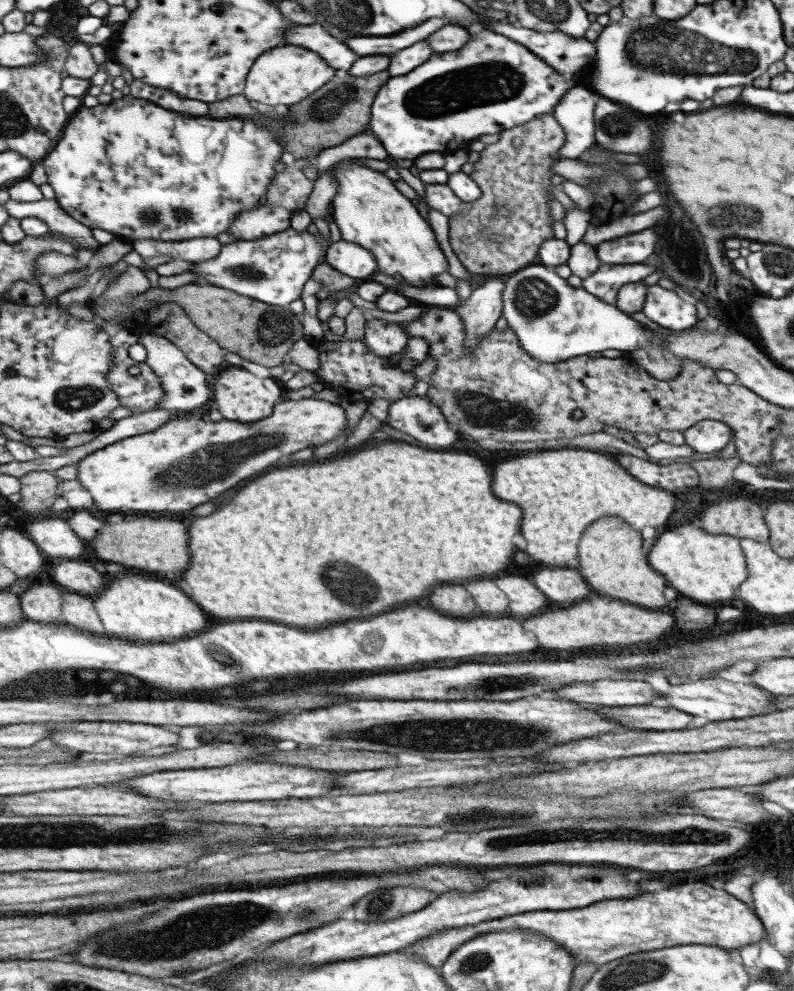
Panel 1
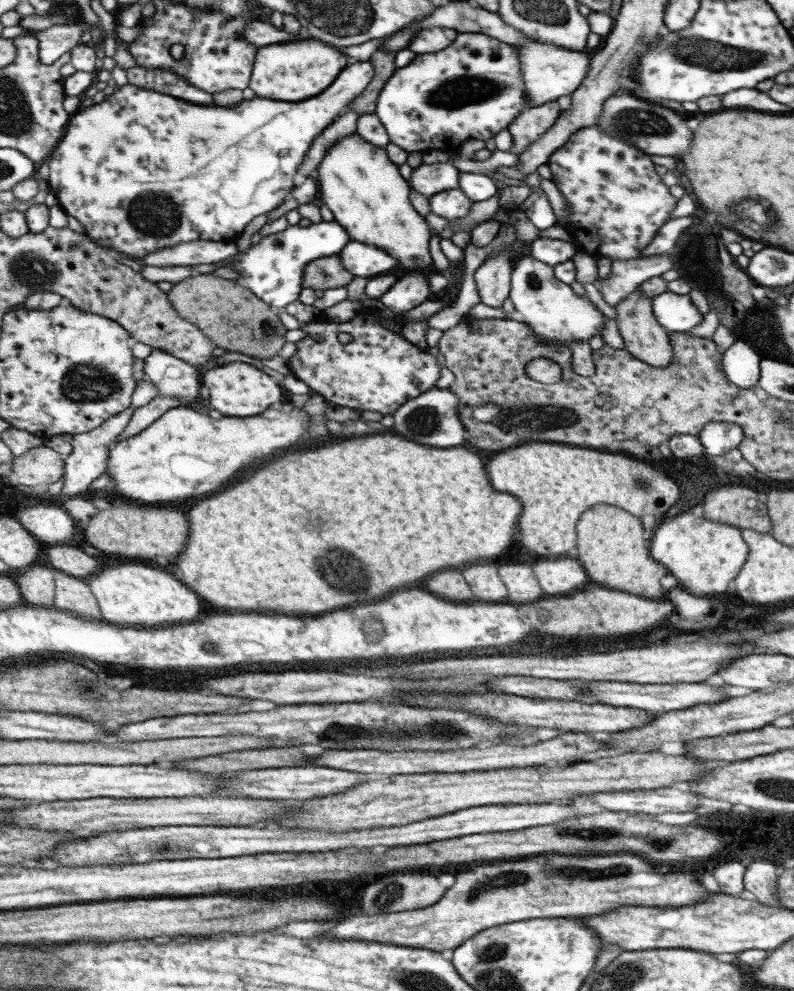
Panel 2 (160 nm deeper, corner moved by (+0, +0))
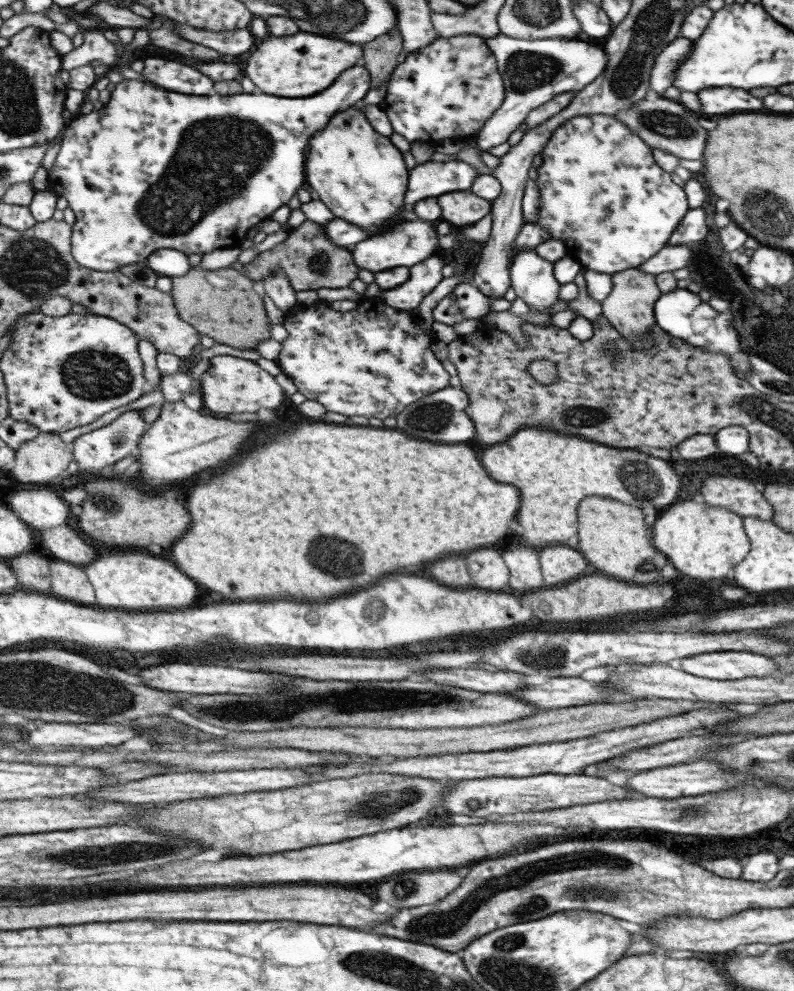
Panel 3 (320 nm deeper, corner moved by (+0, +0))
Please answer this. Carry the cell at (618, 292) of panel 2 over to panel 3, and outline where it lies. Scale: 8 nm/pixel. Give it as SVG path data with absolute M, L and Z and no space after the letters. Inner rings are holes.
M665 245L649 260L639 264L637 269L645 274L655 276L660 272L679 270L688 264L691 249L689 245Z

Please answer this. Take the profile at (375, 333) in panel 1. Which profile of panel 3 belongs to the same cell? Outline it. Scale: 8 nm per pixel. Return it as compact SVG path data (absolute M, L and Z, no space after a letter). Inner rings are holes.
M461 283L432 307L433 320L453 327L464 318L482 319L490 313L489 297L470 283Z

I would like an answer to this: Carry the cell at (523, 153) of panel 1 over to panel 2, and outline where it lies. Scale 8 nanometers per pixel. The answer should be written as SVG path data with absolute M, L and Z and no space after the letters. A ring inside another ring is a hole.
M555 100L526 109L506 128L513 139L513 146L509 150L511 153L517 154L525 150L539 135L547 131L557 120L560 106Z

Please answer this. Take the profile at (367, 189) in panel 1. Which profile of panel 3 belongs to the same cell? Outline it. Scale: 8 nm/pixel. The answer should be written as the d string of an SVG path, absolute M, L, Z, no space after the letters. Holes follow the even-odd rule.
M355 105L334 114L327 126L310 140L306 158L306 180L335 218L350 222L372 235L390 231L391 227L408 220L402 218L402 198L405 196L408 181L408 170L402 152L391 144L389 137L380 135Z

